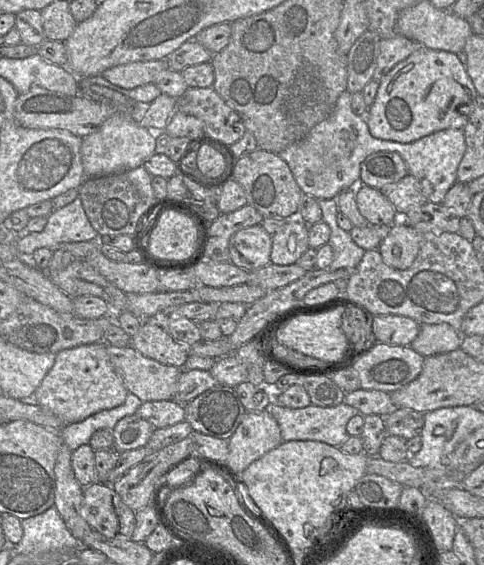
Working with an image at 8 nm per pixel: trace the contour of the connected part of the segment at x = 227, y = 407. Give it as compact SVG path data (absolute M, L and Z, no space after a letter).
M220 383L207 389L183 405L185 408L185 420L191 425L194 431L227 441L233 435L246 413L235 387Z

